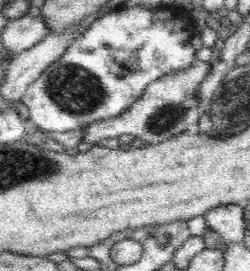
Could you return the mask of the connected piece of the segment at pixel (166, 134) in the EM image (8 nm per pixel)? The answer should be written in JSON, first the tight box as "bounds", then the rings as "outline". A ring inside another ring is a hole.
{"bounds":[82,60,213,145],"outline":[[[212,60],[209,62],[196,62],[187,70],[177,70],[177,72],[171,72],[165,76],[161,76],[159,80],[147,84],[144,92],[141,95],[139,100],[136,100],[125,112],[121,112],[119,116],[111,117],[107,120],[91,122],[83,130],[82,142],[87,142],[87,144],[97,144],[103,138],[110,138],[117,142],[119,136],[123,134],[130,134],[134,138],[141,138],[141,140],[147,145],[154,145],[163,142],[164,140],[176,137],[178,134],[185,133],[187,126],[190,124],[197,124],[201,120],[202,110],[205,106],[211,104],[205,104],[198,100],[196,96],[196,90],[199,88],[200,82],[204,79],[204,76],[207,76],[207,73],[211,70],[213,66]]]}

